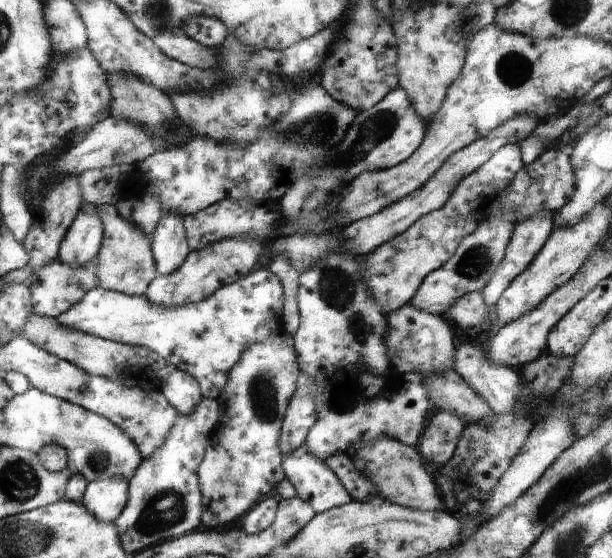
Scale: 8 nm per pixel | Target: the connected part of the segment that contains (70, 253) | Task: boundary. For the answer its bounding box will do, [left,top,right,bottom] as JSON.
[60,204,104,266]

